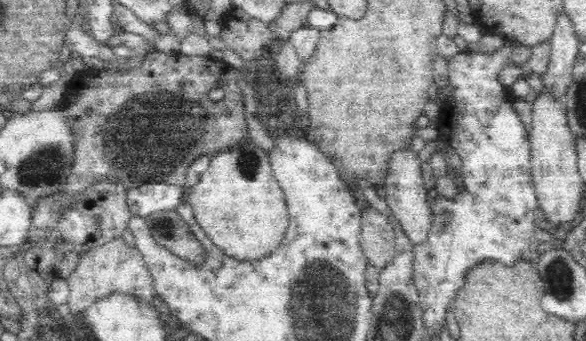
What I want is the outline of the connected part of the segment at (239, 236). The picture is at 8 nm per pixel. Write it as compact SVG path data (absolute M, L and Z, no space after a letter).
M247 135L227 150L212 154L207 169L184 192L199 224L229 256L250 262L263 259L285 239L289 223L285 193L279 181L275 181L269 152Z

